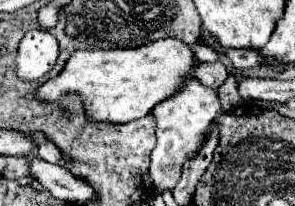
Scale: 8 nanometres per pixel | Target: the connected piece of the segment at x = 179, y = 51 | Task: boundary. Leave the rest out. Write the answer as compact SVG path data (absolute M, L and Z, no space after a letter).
M160 39L134 49L76 51L64 71L38 89L38 97L56 101L66 93L78 93L90 121L128 123L134 121L138 113L150 113L162 99L178 93L184 81L194 77L194 65L200 65L200 61L192 49L178 39Z

